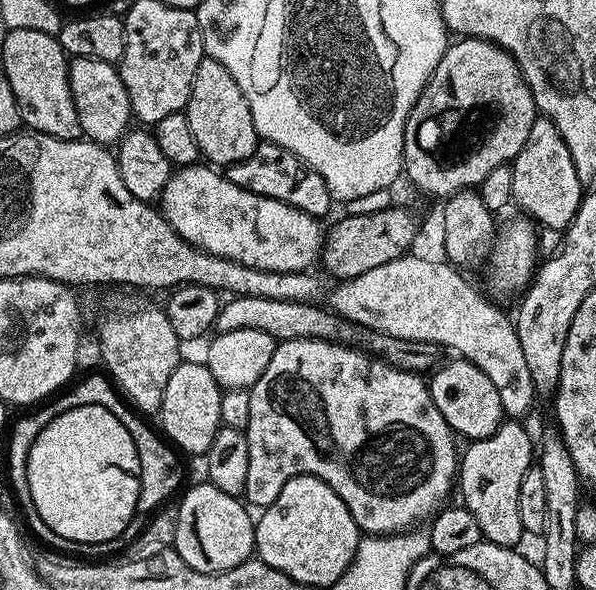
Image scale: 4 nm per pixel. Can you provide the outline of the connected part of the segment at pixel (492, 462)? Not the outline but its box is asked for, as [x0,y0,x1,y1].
[457,419,533,549]

